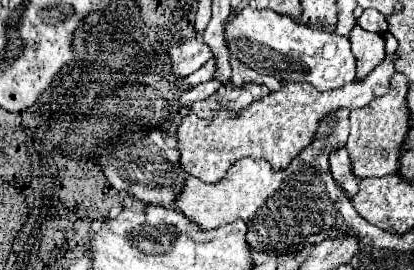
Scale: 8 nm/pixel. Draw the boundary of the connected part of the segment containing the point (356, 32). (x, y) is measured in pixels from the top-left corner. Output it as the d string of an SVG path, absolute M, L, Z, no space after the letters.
M359 24L351 28L349 40L353 44L357 64L355 80L362 80L386 56L385 41L381 34L367 32Z

